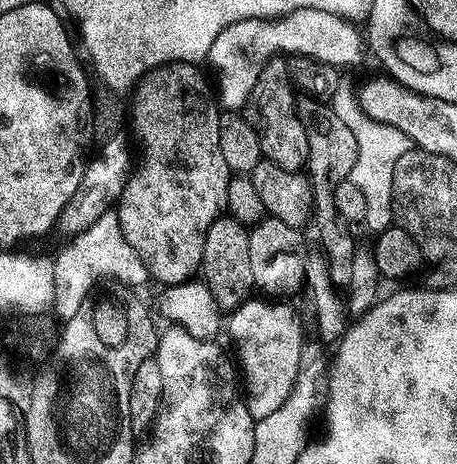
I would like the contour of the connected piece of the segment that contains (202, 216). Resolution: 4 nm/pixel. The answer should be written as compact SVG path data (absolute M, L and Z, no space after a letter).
M167 63L162 67L153 70L151 74L147 76L139 84L139 87L135 90L134 96L136 95L136 100L133 101L132 107L130 103L130 119L136 122L136 131L140 134L140 139L144 142L144 161L141 163L139 162L138 168L128 177L128 183L124 186L124 191L120 195L120 201L118 204L118 214L120 216L120 228L122 229L124 236L128 241L130 241L130 245L134 249L136 253L138 253L138 257L142 257L142 261L148 267L149 274L153 280L157 279L158 282L164 283L163 285L173 285L177 283L184 283L188 280L191 280L193 276L197 274L201 270L203 261L204 261L204 246L206 245L206 233L210 229L210 225L218 218L221 218L222 212L227 208L228 202L226 201L226 189L228 188L228 180L230 178L230 172L228 166L226 165L226 157L222 157L222 145L218 141L218 121L220 120L222 114L222 108L217 102L217 96L214 94L214 87L213 84L207 83L204 80L204 75L200 72L201 68L197 66L195 63Z

